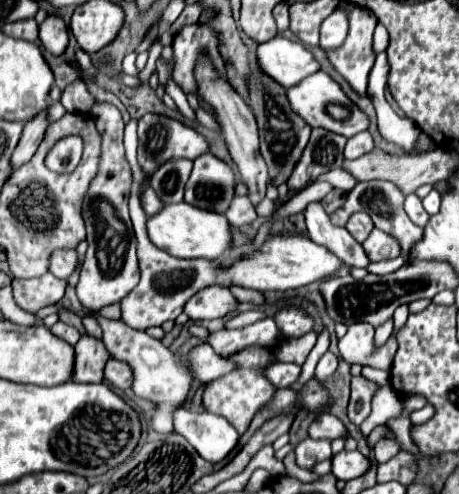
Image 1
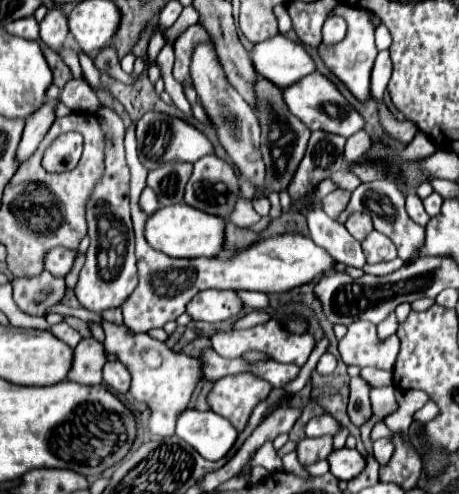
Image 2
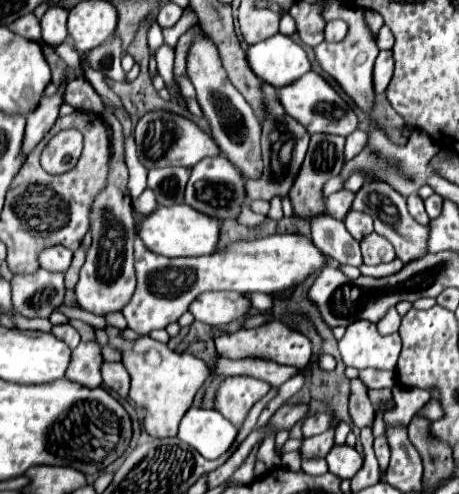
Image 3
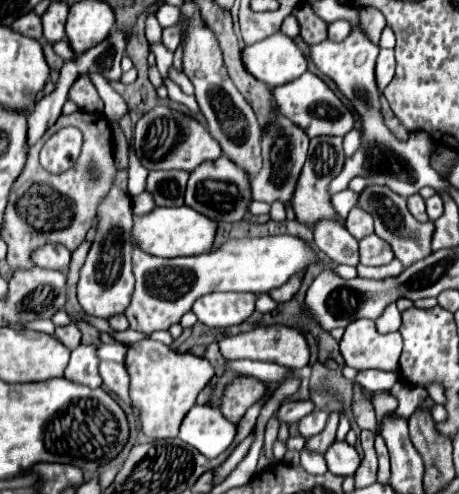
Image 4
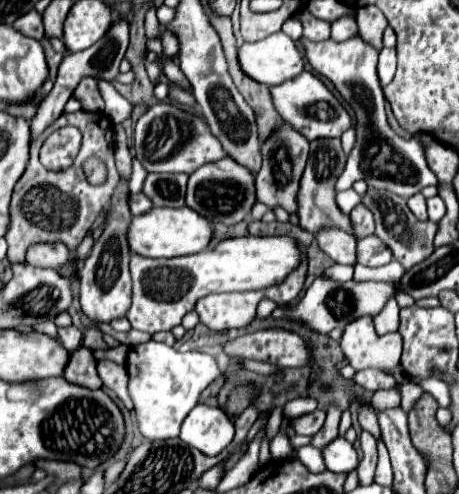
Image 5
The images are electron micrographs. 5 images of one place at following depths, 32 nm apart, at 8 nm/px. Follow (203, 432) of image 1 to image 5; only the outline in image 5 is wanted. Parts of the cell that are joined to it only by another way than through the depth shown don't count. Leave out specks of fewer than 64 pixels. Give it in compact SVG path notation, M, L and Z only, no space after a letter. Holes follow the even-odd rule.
M196 404L184 418L178 438L206 456L218 456L234 438L234 422L218 406Z

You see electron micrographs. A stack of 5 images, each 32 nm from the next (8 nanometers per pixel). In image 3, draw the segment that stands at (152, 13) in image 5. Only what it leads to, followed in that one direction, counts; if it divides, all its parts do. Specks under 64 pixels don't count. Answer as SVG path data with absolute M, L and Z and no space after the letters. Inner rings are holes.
M154 22L150 26L150 32L148 32L148 46L150 46L150 52L156 54L156 50L164 44L164 38L162 38L162 28Z

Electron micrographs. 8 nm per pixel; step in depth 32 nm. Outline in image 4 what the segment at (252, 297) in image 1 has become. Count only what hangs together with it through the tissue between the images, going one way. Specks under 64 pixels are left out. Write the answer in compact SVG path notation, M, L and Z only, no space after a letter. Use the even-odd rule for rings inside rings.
M258 294L256 298L256 310L260 314L266 314L266 312L272 312L276 308L276 302L268 296L268 294Z

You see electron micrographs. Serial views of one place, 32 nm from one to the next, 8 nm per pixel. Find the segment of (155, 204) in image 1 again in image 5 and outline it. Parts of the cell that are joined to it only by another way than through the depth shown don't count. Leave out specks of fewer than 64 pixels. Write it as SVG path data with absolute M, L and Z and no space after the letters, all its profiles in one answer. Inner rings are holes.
M140 192L140 194L132 194L132 196L130 196L130 208L132 208L132 214L134 214L134 216L136 216L136 214L144 214L144 212L148 212L152 206L154 206L152 200L150 200L144 192Z

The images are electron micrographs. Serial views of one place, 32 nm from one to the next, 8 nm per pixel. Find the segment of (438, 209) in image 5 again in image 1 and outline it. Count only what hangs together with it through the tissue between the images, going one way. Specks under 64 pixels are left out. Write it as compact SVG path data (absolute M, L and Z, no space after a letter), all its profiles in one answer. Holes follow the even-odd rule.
M432 190L432 192L422 200L422 204L424 204L424 210L426 210L430 216L436 214L438 208L440 208L440 194L438 194L438 190Z

